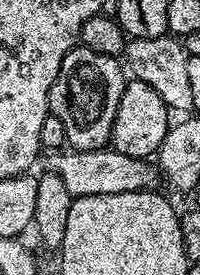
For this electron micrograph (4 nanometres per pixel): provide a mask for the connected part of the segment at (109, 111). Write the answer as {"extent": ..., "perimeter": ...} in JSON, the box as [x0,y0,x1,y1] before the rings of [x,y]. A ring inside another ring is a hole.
{"extent":[49,46,125,150],"perimeter":[[[82,46],[65,54],[49,94],[49,112],[61,118],[67,144],[72,149],[97,150],[110,145],[113,118],[117,118],[117,106],[121,106],[124,83],[125,68],[116,57],[97,54]]]}

